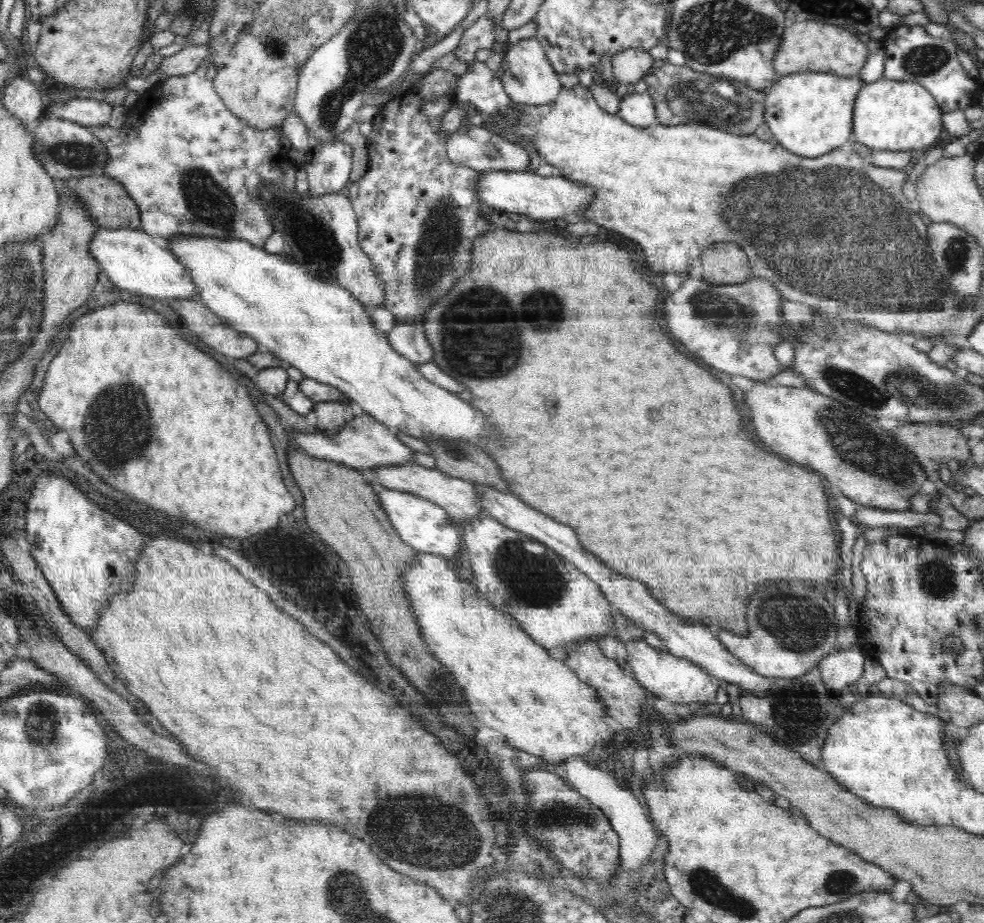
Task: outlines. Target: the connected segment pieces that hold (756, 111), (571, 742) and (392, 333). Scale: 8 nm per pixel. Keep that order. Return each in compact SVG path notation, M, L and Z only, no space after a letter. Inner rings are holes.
M655 60L650 74L644 76L647 94L654 100L658 125L675 126L698 123L710 128L724 129L728 133L745 136L765 123L765 91L756 91L745 83L721 78L712 82L698 76L699 70L690 69L688 64L676 66L668 60ZM730 116L730 118L728 118Z
M418 554L418 564L414 563L414 568L408 567L406 570L406 590L405 592L410 592L409 604L414 604L414 617L417 618L417 624L420 624L421 635L424 637L426 644L430 644L429 652L434 652L434 656L438 656L438 660L442 660L442 664L446 664L446 668L450 668L449 672L452 672L454 680L458 687L462 688L462 692L466 692L466 702L470 704L470 710L472 714L484 722L488 728L492 730L498 730L502 734L506 734L506 742L510 746L514 746L518 750L528 752L530 754L544 758L548 762L564 763L566 759L573 758L573 756L582 756L586 752L590 752L596 744L606 744L612 736L614 736L614 731L610 726L606 726L602 722L602 716L604 716L604 710L602 706L598 704L597 690L594 689L594 686L587 684L585 681L579 679L579 676L575 673L572 668L569 668L568 665L564 664L558 655L551 650L540 646L537 642L534 642L528 636L520 625L509 615L499 612L492 606L488 604L482 595L478 594L478 591L474 591L474 585L461 580L450 568L449 562L434 554Z
M396 323L387 332L387 336L390 347L408 360L417 365L431 362L432 346L424 334L421 323Z

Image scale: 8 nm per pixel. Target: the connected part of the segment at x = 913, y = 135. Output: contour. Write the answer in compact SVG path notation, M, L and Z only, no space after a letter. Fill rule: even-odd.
M886 79L863 84L854 104L852 141L865 144L872 150L916 150L920 155L932 144L939 142L941 137L945 137L943 112L930 92L926 91L920 84L911 81L890 81Z

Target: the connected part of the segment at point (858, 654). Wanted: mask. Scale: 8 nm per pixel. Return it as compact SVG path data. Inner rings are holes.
M854 644L848 650L834 650L830 656L826 655L826 660L822 659L816 666L824 685L833 692L839 692L856 683L863 671L866 654L865 649L860 650L860 646Z

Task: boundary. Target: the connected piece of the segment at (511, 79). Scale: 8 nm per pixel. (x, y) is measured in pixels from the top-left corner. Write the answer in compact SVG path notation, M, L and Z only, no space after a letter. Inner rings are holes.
M528 38L511 46L501 82L508 97L518 105L541 106L551 104L563 90L558 73L548 60L543 46L536 38Z

